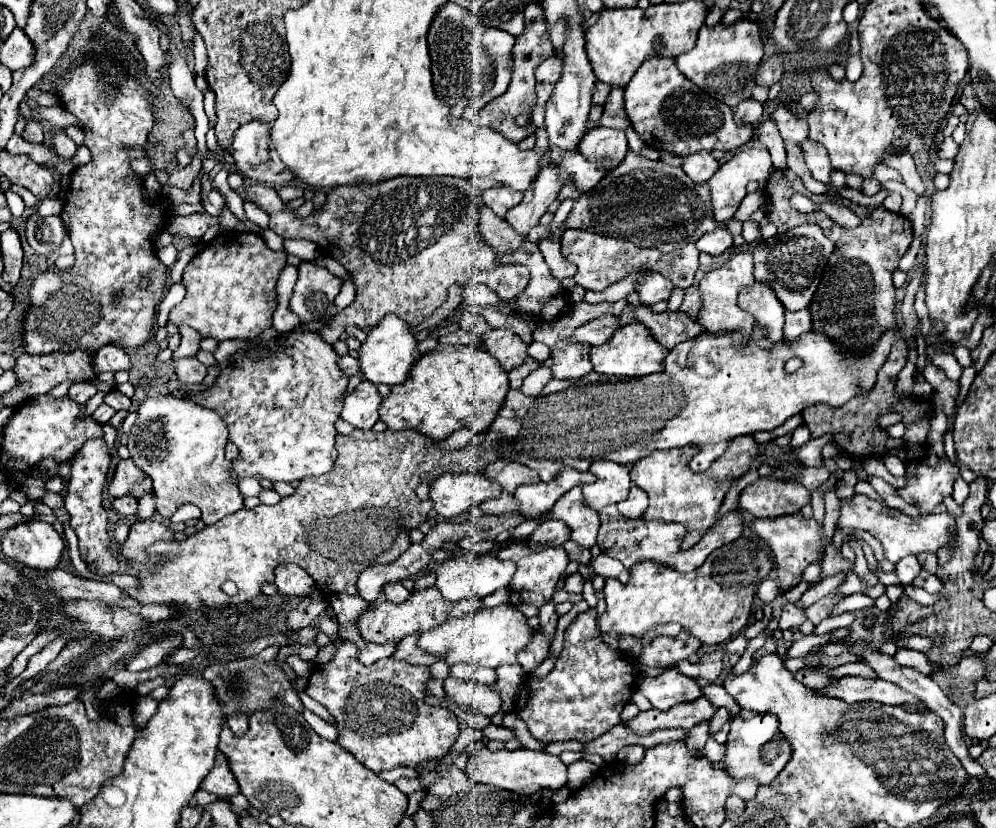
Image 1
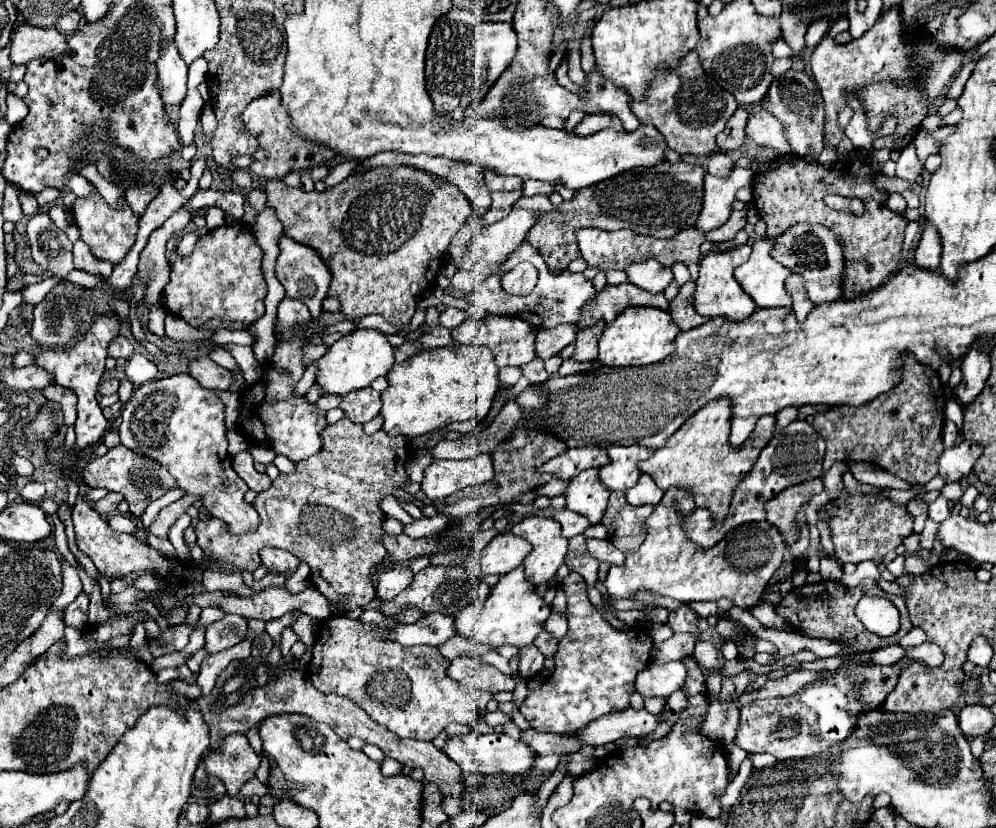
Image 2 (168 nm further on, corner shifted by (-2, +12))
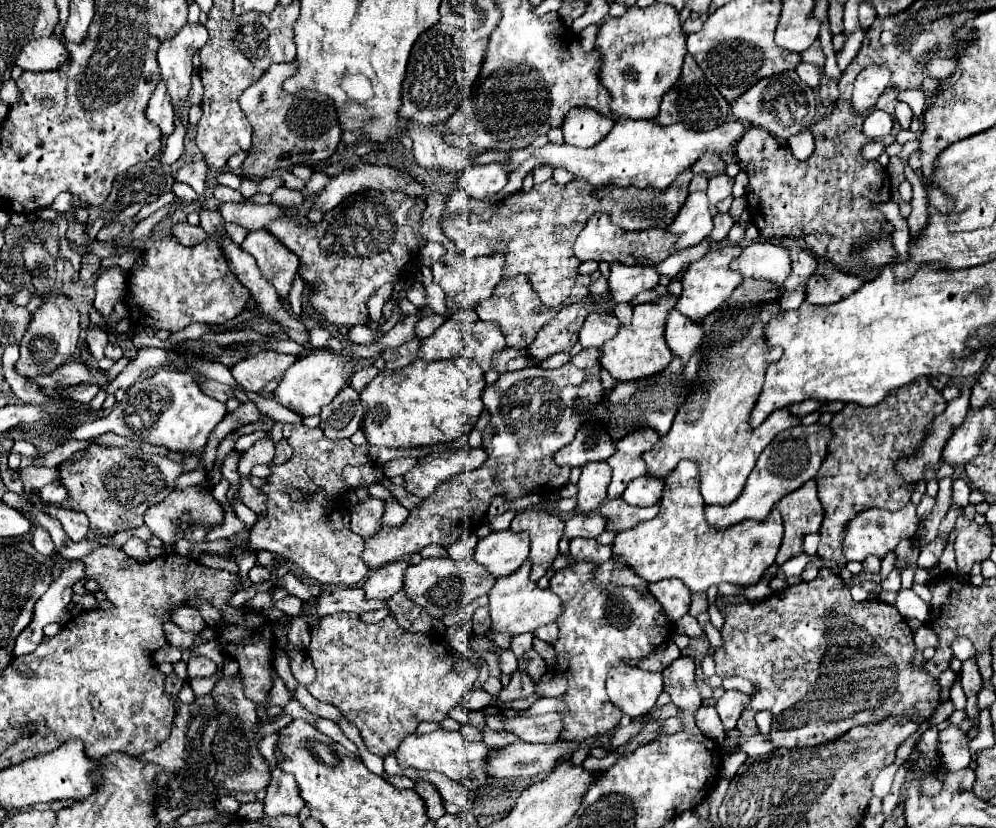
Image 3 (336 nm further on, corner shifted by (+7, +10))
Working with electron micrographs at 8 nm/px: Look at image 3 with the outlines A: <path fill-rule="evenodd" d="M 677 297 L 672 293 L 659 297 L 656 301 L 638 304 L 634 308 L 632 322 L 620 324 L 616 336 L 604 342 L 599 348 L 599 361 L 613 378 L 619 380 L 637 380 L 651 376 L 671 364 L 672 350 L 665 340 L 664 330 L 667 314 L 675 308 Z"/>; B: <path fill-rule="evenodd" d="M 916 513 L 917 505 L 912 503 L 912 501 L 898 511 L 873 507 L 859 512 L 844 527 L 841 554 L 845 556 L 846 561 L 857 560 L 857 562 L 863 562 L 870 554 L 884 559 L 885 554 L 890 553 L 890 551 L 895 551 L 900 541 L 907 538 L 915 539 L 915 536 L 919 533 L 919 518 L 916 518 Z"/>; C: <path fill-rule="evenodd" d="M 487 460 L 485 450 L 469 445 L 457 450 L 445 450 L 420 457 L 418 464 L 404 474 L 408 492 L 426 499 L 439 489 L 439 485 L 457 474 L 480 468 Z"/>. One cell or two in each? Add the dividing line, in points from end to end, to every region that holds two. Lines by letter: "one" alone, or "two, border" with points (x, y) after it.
A: one
B: one
C: one

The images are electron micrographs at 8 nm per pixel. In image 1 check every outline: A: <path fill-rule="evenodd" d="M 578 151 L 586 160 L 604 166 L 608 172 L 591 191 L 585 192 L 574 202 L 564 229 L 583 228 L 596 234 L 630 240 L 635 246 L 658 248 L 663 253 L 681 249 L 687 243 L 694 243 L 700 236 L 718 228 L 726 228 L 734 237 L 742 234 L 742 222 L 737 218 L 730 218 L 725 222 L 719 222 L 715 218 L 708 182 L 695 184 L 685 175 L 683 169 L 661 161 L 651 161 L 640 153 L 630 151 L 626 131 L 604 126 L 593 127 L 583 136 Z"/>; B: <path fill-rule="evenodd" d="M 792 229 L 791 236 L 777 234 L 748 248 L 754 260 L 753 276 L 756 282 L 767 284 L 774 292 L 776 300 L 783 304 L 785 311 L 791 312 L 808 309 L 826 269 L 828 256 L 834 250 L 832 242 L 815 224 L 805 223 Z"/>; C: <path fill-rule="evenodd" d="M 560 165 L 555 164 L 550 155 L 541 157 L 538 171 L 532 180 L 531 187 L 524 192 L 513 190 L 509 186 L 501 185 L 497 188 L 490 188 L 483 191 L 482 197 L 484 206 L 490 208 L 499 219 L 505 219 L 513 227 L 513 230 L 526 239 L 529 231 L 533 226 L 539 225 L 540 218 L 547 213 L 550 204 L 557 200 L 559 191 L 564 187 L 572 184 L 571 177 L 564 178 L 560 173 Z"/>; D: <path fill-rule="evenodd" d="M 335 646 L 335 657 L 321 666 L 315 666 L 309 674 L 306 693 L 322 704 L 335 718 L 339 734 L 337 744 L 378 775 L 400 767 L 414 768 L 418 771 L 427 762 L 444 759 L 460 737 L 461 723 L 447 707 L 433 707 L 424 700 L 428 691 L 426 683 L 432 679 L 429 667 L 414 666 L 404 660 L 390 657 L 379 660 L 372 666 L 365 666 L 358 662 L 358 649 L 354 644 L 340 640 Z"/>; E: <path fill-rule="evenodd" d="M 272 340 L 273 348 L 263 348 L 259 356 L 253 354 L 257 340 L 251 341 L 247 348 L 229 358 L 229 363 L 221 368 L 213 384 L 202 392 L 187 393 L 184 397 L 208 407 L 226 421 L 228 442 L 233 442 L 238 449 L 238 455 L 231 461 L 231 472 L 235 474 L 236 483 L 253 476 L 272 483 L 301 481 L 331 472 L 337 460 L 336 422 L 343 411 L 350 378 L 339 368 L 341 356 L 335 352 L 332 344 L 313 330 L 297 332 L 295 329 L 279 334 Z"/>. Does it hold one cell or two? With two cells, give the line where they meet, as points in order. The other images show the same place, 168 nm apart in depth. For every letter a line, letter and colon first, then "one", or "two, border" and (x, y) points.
A: two, border (629, 151), (615, 167), (608, 171)
B: one
C: two, border (524, 193), (520, 201), (506, 213), (504, 218)
D: one
E: one

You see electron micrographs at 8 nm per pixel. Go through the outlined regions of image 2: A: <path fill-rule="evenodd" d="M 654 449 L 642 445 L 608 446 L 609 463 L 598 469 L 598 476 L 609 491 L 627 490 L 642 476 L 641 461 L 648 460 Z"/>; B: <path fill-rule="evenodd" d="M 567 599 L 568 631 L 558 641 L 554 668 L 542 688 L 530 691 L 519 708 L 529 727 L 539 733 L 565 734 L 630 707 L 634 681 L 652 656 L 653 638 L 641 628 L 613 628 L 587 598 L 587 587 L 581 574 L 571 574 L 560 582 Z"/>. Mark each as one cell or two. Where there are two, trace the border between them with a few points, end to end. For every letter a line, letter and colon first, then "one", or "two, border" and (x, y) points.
A: one
B: one

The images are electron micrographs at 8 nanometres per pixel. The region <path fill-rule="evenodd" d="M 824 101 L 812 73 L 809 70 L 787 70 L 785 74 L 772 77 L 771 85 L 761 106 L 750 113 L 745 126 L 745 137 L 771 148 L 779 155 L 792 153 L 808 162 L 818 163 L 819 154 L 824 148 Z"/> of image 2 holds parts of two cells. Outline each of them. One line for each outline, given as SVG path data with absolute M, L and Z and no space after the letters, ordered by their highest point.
M787 70L785 74L772 77L771 85L764 96L760 108L771 112L784 127L785 138L789 142L790 153L801 156L808 162L818 163L824 148L824 101L812 73L809 70Z
M758 108L750 113L745 126L745 137L759 144L760 147L771 148L779 155L790 153L789 142L785 138L784 127L772 116L771 112Z

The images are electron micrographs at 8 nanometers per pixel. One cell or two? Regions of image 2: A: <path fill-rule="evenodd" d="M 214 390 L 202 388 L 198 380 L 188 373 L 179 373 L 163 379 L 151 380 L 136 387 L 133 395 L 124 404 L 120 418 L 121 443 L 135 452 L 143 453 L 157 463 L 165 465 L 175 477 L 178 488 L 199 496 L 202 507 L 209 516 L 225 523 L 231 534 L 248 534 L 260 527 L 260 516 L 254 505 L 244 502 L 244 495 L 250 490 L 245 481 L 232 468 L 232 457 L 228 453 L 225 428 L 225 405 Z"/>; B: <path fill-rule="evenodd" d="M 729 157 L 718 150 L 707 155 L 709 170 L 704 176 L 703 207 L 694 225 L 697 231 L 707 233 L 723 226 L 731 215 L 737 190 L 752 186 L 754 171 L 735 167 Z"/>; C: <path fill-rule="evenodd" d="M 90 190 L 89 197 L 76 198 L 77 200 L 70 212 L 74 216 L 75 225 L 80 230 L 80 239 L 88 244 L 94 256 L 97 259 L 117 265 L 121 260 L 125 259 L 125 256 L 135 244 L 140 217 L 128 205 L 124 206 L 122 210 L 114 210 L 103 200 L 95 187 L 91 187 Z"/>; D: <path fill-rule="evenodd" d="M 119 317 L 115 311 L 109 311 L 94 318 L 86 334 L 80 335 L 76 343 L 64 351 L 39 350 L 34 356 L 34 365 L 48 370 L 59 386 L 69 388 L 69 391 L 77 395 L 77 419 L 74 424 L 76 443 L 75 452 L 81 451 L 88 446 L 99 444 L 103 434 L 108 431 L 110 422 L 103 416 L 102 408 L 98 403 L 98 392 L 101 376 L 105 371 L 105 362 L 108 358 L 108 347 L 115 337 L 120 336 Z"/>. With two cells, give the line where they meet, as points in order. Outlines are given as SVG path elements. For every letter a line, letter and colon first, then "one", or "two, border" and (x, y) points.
A: one
B: two, border (734, 166), (725, 178), (708, 173)
C: one
D: one

